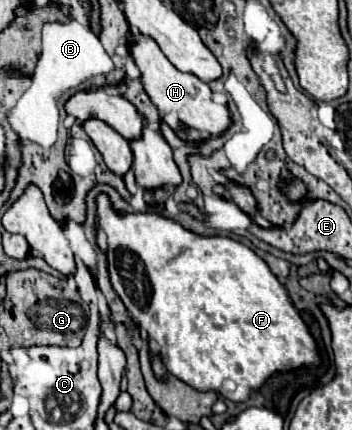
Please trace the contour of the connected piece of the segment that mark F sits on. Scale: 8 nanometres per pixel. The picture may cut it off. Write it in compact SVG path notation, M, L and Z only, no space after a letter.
M100 192L96 196L96 216L98 216L100 230L106 234L106 258L108 258L108 272L112 278L112 288L116 290L120 300L124 302L126 310L134 318L134 322L148 332L150 340L154 340L158 344L156 348L158 348L168 372L174 374L176 378L188 382L196 390L214 390L232 402L244 402L244 400L248 400L250 392L254 388L260 388L264 384L264 380L268 376L272 376L276 370L294 370L300 366L316 366L320 362L316 342L310 336L298 310L288 300L286 288L276 280L276 276L270 272L266 262L254 250L244 246L242 242L232 240L232 238L224 238L224 236L200 236L200 234L184 228L180 222L166 218L162 214L148 214L148 212L126 214L126 212L120 212L112 206L108 194L104 194L104 192Z

